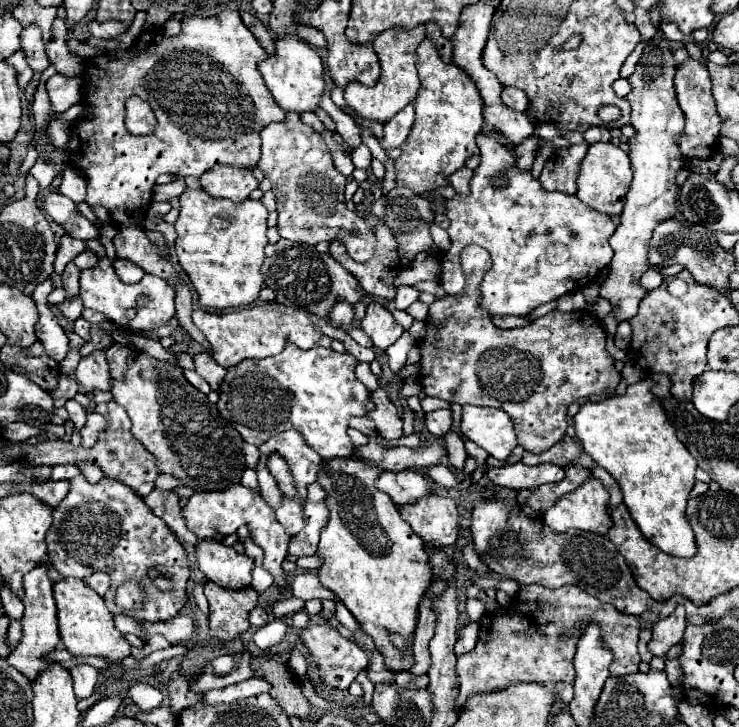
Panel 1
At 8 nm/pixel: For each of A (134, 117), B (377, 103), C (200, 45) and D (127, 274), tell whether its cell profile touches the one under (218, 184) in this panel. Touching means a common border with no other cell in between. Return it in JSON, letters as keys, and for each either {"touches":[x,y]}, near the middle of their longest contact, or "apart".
{"A":"apart","B":"apart","C":{"touches":[226,165]},"D":"apart"}

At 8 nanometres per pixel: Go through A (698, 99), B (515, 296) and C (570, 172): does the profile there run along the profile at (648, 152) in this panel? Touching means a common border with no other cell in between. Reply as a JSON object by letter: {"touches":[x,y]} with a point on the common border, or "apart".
{"A":{"touches":[683,116]},"B":{"touches":[611,246]},"C":"apart"}

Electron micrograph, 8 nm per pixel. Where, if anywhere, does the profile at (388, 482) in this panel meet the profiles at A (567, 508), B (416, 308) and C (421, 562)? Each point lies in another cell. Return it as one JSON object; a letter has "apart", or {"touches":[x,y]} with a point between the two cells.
{"A":"apart","B":"apart","C":{"touches":[384,492]}}

